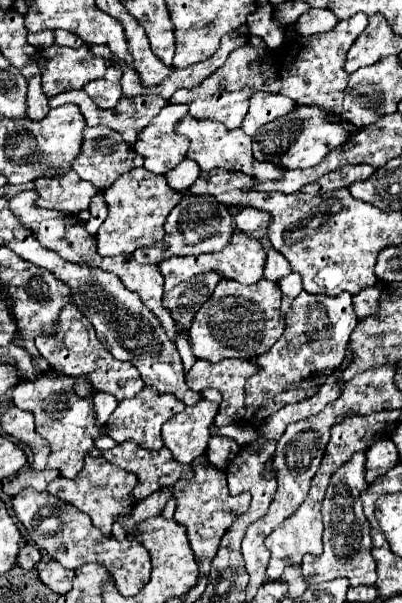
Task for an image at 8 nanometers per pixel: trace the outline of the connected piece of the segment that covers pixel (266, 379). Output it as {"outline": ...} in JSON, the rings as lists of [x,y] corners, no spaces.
{"outline":[[[302,291],[286,313],[286,331],[282,333],[282,337],[272,345],[270,351],[262,353],[256,359],[260,365],[260,373],[250,377],[246,383],[246,421],[262,421],[288,403],[304,401],[308,393],[294,389],[292,383],[314,373],[330,373],[332,369],[336,369],[344,359],[346,343],[352,329],[356,327],[356,319],[358,317],[352,309],[350,293],[328,297]]]}

